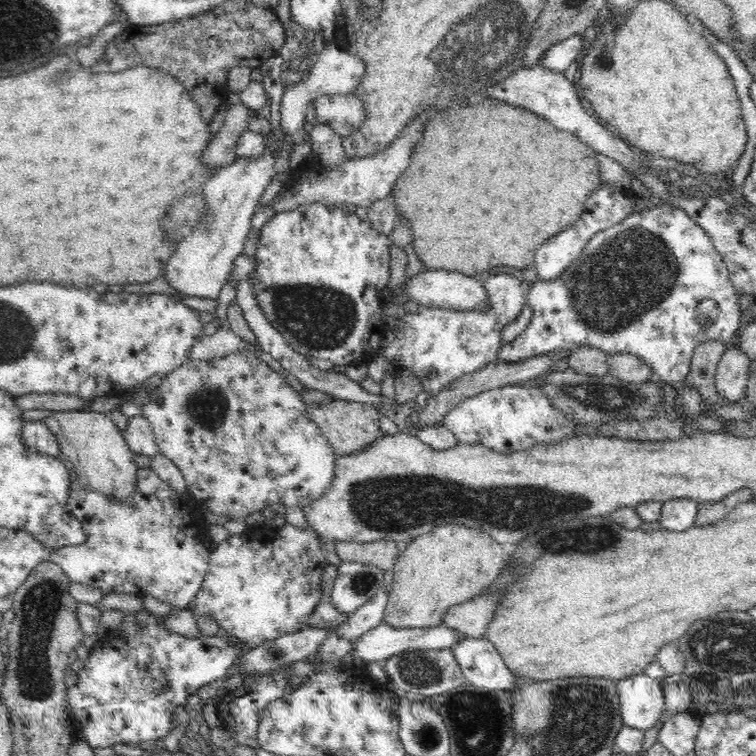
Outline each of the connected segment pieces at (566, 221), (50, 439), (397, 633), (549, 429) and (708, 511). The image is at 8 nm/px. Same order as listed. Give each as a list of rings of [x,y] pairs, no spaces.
[[[485,98],[444,109],[426,121],[422,140],[416,144],[409,167],[402,171],[391,194],[401,218],[414,222],[409,224],[413,251],[426,269],[452,270],[480,278],[496,266],[531,272],[536,249],[578,220],[590,193],[602,182],[596,155],[576,136],[554,128],[544,118],[504,101]]]
[[[42,420],[24,421],[21,437],[26,448],[32,452],[54,457],[57,457],[61,452],[57,438]]]
[[[382,623],[376,626],[373,630],[370,630],[367,634],[364,634],[354,645],[356,656],[366,663],[370,662],[385,662],[395,654],[400,654],[404,651],[411,650],[442,650],[455,647],[455,644],[464,640],[464,637],[456,631],[456,629],[450,629],[443,625],[432,628],[393,628],[386,623]]]
[[[517,384],[504,385],[500,388],[493,388],[466,397],[458,406],[444,414],[441,424],[449,428],[462,445],[481,444],[494,452],[501,452],[502,454],[520,452],[520,450],[542,446],[542,444],[556,444],[560,440],[572,438],[572,436],[585,436],[584,432],[578,430],[578,422],[575,422],[560,409],[554,407],[554,404],[546,397],[546,393],[540,389],[540,386],[525,388]]]
[[[742,488],[718,502],[700,502],[695,526],[717,524],[720,520],[727,518],[739,503],[753,501],[754,498],[754,493],[750,488]]]

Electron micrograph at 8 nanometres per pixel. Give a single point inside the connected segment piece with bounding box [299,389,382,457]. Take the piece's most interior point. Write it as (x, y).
(349, 426)

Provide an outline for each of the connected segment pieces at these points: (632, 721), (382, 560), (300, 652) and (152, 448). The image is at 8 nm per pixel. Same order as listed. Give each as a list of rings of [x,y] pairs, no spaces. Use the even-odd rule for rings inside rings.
[[[644,673],[617,681],[624,725],[645,731],[667,716],[662,683]]]
[[[392,540],[336,541],[334,543],[336,554],[342,563],[354,562],[360,565],[374,566],[384,573],[393,571],[402,548],[401,545]]]
[[[337,627],[336,629],[333,629],[332,631],[330,631],[330,629],[316,629],[316,628],[304,628],[296,633],[292,633],[292,634],[288,634],[286,636],[280,636],[279,638],[276,638],[276,640],[268,640],[266,643],[264,644],[260,644],[257,647],[251,648],[249,650],[247,650],[246,652],[244,652],[243,657],[241,658],[241,664],[238,668],[239,672],[238,673],[244,673],[244,672],[259,672],[259,674],[264,674],[264,672],[270,672],[270,670],[276,670],[276,668],[281,668],[284,666],[287,666],[288,664],[292,664],[294,662],[298,662],[298,660],[305,660],[308,656],[311,656],[314,652],[317,652],[319,650],[319,647],[323,644],[323,642],[328,638],[328,636],[330,636],[332,634],[332,632],[334,632],[334,630],[338,630]]]
[[[144,415],[129,418],[123,435],[133,453],[153,457],[159,452],[153,428]]]

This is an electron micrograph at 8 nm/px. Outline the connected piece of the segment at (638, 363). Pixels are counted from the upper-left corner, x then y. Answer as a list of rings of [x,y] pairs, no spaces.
[[[609,353],[607,355],[609,373],[625,383],[650,381],[652,369],[639,356],[634,354]]]

